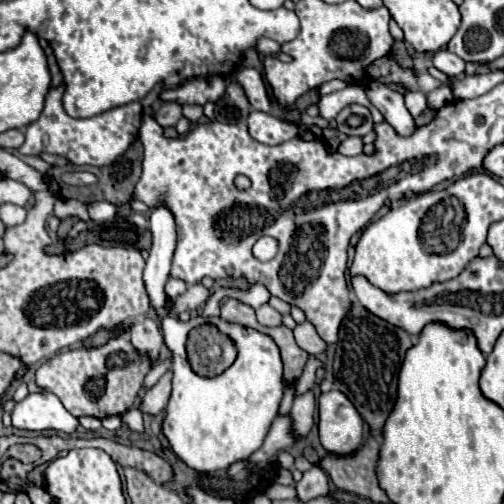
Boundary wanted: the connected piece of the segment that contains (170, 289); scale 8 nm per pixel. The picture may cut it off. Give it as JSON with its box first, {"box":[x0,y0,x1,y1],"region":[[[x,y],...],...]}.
{"box":[165,278,187,300],"region":[[[169,278],[167,280],[167,284],[165,284],[165,294],[173,300],[173,298],[177,298],[179,294],[183,294],[187,290],[187,284],[183,282],[183,280],[177,280],[177,278]]]}

